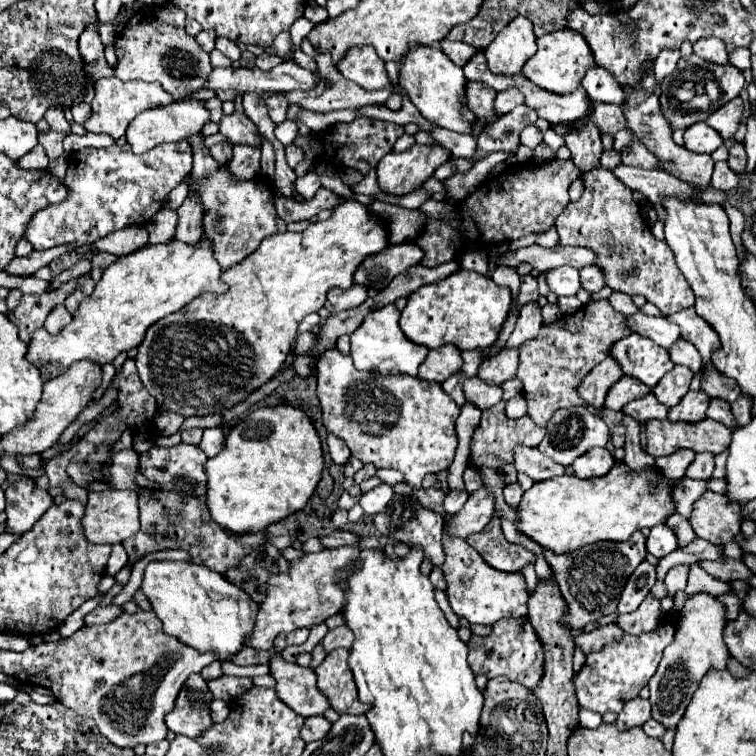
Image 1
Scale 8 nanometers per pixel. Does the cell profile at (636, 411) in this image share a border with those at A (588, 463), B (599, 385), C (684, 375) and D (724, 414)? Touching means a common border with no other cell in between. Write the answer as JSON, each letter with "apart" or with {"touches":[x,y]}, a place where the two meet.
{"A":"apart","B":"apart","C":{"touches":[659,401]},"D":"apart"}

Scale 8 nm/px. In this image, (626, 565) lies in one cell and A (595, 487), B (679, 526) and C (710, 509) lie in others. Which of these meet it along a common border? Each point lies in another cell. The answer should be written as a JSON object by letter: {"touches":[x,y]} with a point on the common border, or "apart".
{"A":{"touches":[591,543]},"B":"apart","C":"apart"}

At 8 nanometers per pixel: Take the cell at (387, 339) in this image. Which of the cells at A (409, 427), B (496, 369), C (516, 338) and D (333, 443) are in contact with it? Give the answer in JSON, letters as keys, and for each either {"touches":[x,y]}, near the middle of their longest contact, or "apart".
{"A":{"touches":[377,372]},"B":"apart","C":"apart","D":"apart"}

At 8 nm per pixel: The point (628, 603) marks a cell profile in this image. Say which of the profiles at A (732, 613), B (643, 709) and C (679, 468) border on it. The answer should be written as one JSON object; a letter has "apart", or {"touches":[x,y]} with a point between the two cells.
{"A":"apart","B":"apart","C":"apart"}

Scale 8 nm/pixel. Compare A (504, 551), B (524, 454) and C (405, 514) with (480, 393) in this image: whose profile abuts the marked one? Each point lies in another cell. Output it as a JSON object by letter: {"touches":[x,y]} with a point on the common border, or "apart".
{"A":"apart","B":"apart","C":"apart"}

